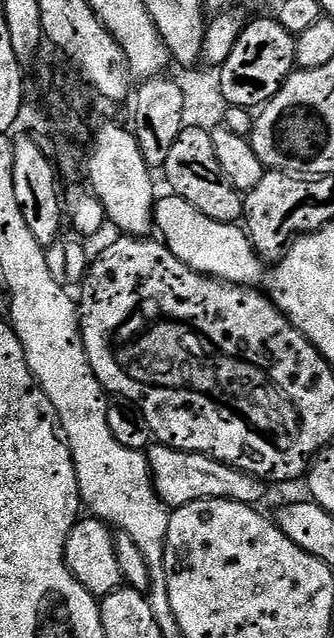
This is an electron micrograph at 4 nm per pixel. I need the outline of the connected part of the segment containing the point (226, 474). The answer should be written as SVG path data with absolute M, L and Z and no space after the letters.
M154 445L149 448L148 458L154 485L158 488L159 495L162 496L162 502L171 509L183 507L201 499L223 499L258 505L258 502L266 495L267 484L263 480L207 455L197 455L191 451L177 451L171 447Z

